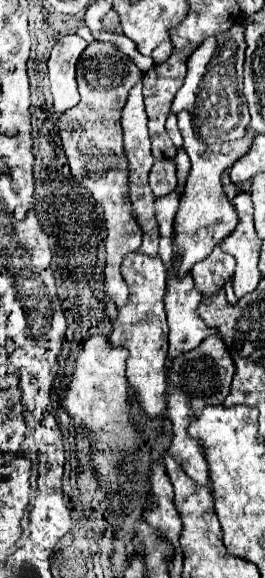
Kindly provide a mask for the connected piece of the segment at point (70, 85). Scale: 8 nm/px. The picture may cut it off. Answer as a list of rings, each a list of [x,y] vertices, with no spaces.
[[[75,34],[61,38],[55,48],[51,50],[49,66],[49,80],[51,80],[51,94],[55,100],[55,112],[63,114],[65,110],[73,108],[79,102],[77,82],[75,82],[75,64],[85,50],[87,42]]]

